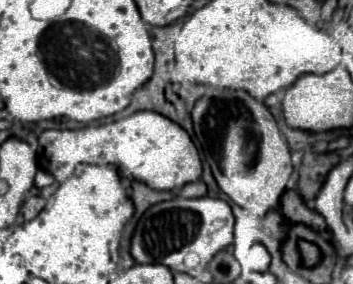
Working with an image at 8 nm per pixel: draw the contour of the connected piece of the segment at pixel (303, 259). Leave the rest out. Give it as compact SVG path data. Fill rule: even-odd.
M298 240L298 252L300 252L300 264L304 268L314 268L322 258L320 248L308 240Z

